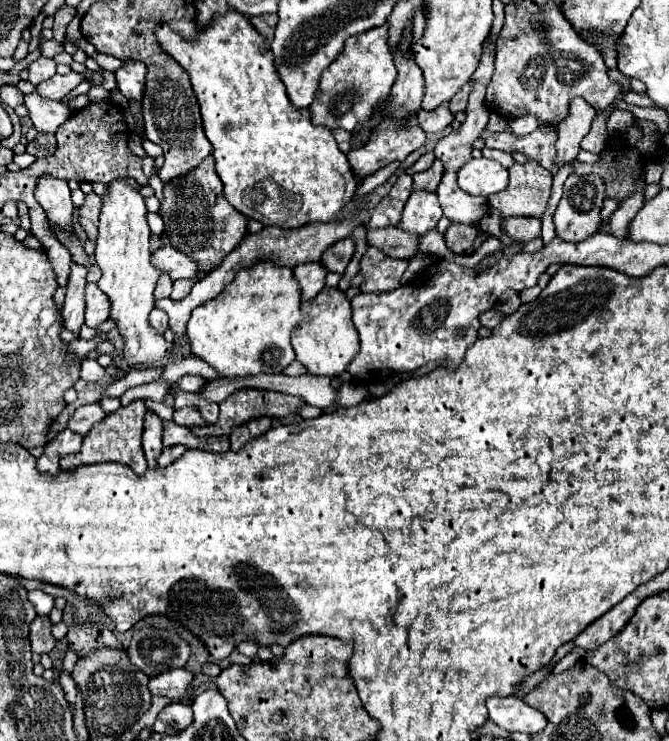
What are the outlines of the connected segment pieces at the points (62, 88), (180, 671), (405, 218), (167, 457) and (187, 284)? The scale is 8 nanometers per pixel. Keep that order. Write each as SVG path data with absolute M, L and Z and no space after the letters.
M69 72L67 76L63 74L55 74L53 78L45 80L43 84L37 86L37 92L43 96L43 98L53 98L53 100L63 100L73 88L77 88L81 82L83 82L83 74L79 72Z
M173 668L169 672L161 672L157 676L149 678L149 690L155 696L167 696L171 700L181 700L185 704L191 702L191 696L187 694L187 688L193 680L193 674L185 668Z
M425 190L413 192L403 208L401 222L397 224L397 228L401 228L403 232L409 232L409 234L423 236L425 232L429 232L437 226L441 216L443 216L443 210L441 210L435 194L425 192Z
M169 446L169 448L163 448L161 456L157 458L157 466L159 468L165 468L165 466L173 464L183 452L185 452L185 446Z
M193 278L193 280L175 280L175 282L173 282L171 298L173 298L173 300L183 300L183 298L191 292L191 286L195 284L195 280L197 280L197 278Z

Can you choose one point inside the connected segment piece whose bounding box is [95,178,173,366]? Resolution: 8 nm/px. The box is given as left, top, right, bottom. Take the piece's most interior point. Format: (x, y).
(122, 252)

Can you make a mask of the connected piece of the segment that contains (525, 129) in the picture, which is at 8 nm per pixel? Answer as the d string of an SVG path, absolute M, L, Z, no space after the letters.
M521 116L521 118L515 118L515 120L511 120L511 124L513 124L513 134L515 136L527 136L527 134L531 134L533 130L537 130L537 118L533 118L533 116Z

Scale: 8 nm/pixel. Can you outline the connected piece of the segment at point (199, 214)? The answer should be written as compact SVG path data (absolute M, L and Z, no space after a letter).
M207 156L195 170L187 176L165 184L165 198L161 202L161 212L165 220L165 232L171 246L183 254L195 258L201 268L201 274L217 268L223 258L237 248L237 244L247 236L247 218L237 212L223 194L221 180L215 172L213 156Z

